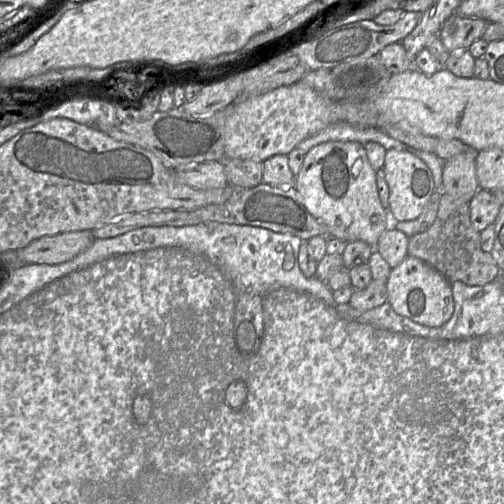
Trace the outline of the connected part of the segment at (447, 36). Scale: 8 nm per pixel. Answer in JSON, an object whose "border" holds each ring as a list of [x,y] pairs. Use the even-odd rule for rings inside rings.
{"border":[[[454,13],[443,24],[439,32],[439,37],[444,47],[452,54],[454,52],[467,50],[474,41],[482,38],[487,25],[488,22],[482,18],[464,17]]]}

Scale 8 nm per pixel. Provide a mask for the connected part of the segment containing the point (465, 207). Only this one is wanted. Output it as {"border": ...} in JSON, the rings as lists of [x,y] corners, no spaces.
{"border":[[[446,192],[441,195],[437,217],[431,227],[409,238],[408,255],[419,258],[433,267],[450,283],[460,281],[470,286],[484,285],[497,279],[501,273],[491,253],[481,247],[480,232],[473,227],[470,219],[470,202]]]}

